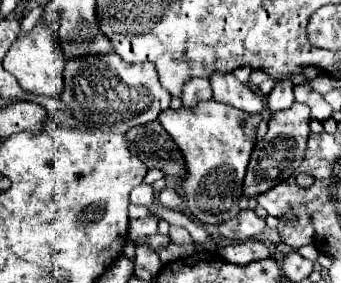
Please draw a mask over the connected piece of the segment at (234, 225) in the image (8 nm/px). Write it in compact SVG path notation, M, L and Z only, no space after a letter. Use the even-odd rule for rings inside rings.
M240 210L240 214L236 218L222 222L218 228L224 238L244 242L244 240L258 236L264 230L264 226L266 226L264 218L258 218L254 214L254 210Z

